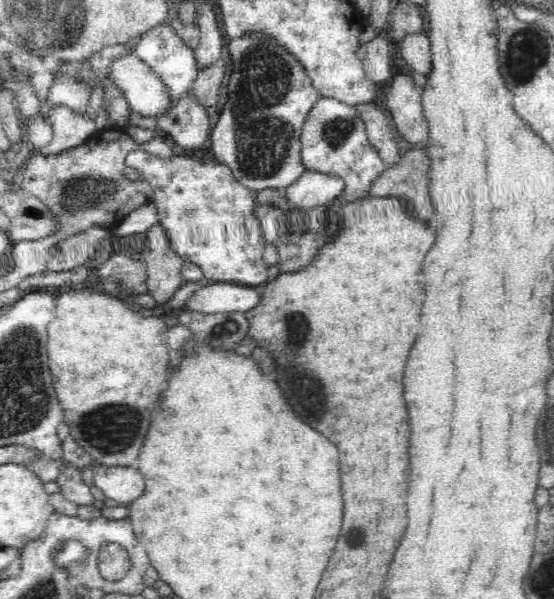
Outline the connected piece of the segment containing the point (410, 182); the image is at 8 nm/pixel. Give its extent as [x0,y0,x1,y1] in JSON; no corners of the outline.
[370,147,434,223]

